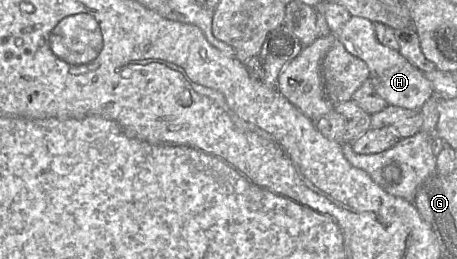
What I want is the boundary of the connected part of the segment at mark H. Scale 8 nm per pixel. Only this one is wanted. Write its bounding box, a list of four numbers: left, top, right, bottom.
[334,16,434,110]

